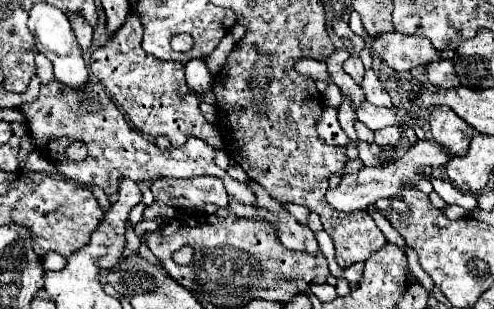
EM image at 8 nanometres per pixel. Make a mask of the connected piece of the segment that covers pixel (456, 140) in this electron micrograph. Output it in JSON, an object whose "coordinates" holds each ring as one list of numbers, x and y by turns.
{"coordinates":[[436,106,430,112,430,132,432,138,446,146,454,156,464,156,474,130,448,106]]}

